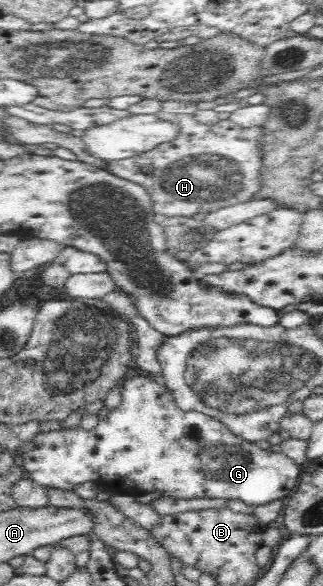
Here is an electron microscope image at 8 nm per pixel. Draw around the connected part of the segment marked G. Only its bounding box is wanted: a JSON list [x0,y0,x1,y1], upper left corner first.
[18,372,300,506]

